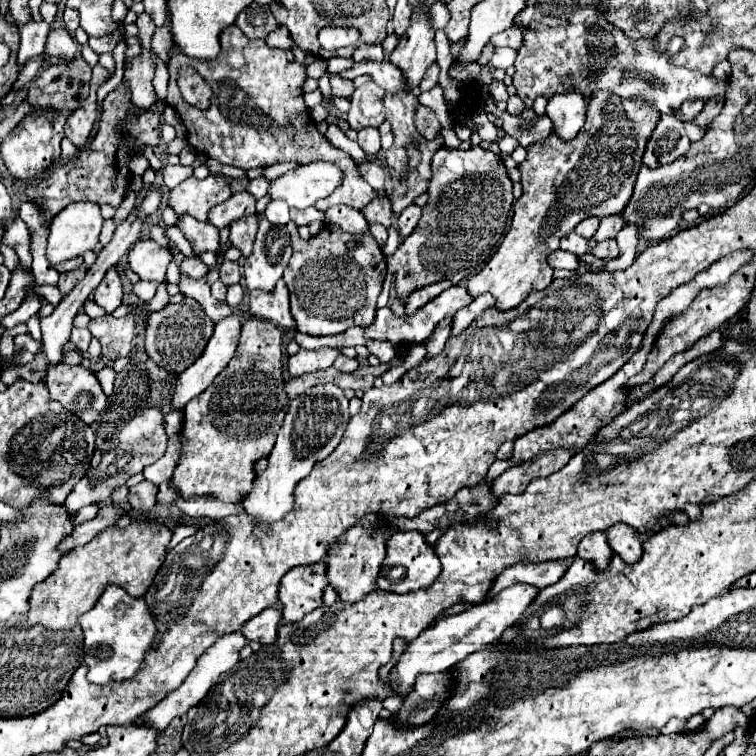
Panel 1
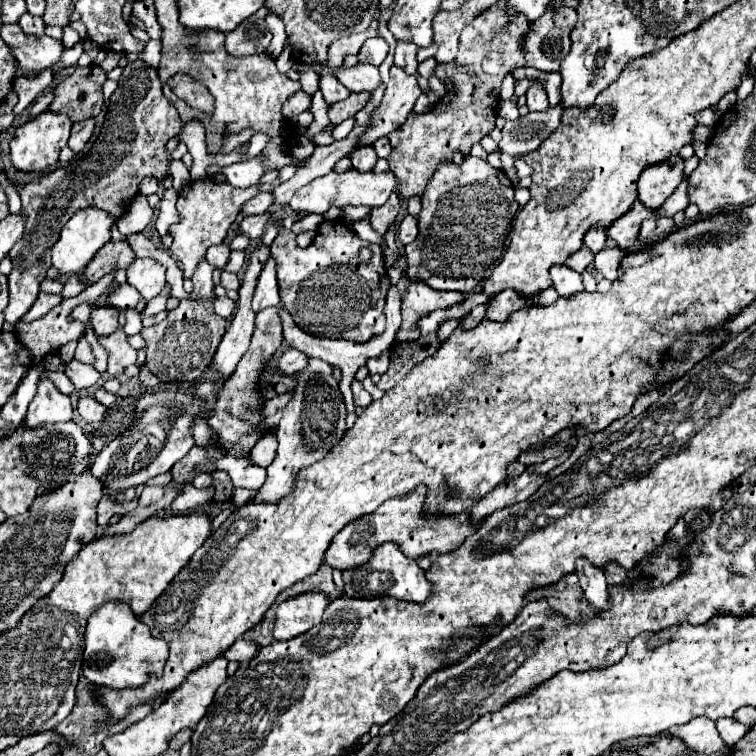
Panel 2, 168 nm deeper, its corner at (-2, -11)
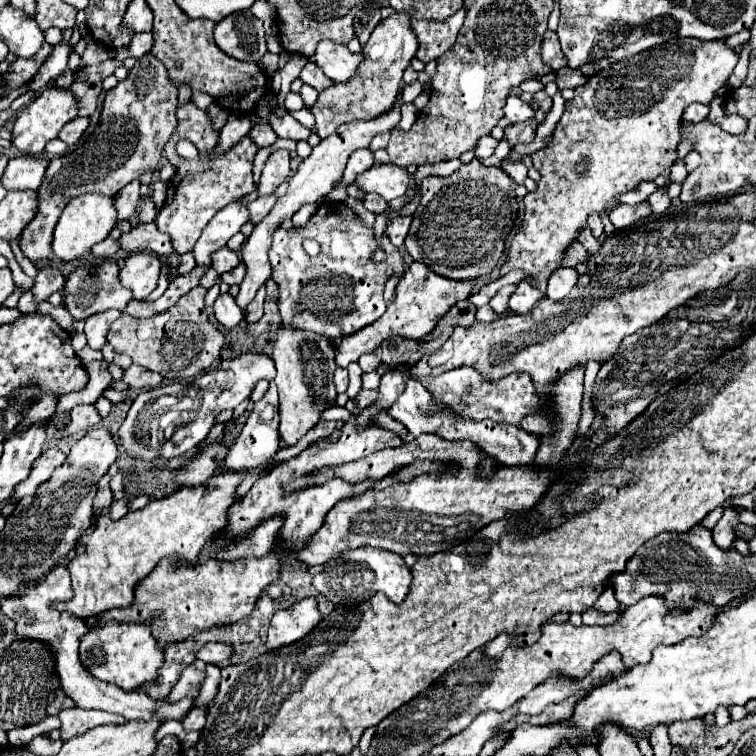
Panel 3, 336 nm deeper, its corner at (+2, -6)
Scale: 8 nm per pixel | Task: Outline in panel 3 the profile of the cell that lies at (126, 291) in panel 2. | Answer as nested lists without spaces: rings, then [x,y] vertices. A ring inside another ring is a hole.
[[[102,261],[100,265],[78,265],[64,283],[64,309],[74,321],[84,321],[108,309],[124,309],[130,303],[130,291],[118,283],[118,265]]]

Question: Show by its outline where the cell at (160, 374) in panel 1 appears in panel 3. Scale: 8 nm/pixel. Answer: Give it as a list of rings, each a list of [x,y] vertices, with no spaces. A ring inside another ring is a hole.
[[[130,365],[130,369],[124,371],[124,377],[122,377],[122,383],[132,387],[132,389],[140,389],[140,391],[146,391],[146,389],[154,389],[162,383],[162,375],[160,373],[154,373],[154,371],[148,371],[140,365]]]

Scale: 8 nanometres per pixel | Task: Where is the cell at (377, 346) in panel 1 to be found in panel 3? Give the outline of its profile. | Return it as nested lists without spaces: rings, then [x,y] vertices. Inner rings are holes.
[[[372,351],[372,353],[366,353],[358,359],[358,365],[362,367],[362,371],[376,371],[378,365],[380,365],[380,355],[378,351]]]

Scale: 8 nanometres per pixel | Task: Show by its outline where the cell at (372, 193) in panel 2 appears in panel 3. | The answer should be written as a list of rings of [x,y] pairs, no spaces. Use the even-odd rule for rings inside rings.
[[[386,163],[380,167],[372,167],[370,171],[362,173],[356,183],[366,193],[378,193],[386,201],[402,197],[410,189],[410,175],[406,169]]]

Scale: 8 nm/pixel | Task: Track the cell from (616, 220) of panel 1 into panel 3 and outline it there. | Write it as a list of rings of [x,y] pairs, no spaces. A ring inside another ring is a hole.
[[[638,203],[638,205],[618,205],[610,211],[610,221],[616,229],[624,229],[632,223],[640,223],[642,219],[650,217],[652,209],[648,203]]]

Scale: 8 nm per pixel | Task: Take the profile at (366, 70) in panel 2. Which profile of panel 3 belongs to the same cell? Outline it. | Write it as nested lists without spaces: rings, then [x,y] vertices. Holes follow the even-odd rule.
[[[324,39],[316,45],[312,59],[332,81],[346,81],[350,75],[354,75],[358,63],[362,61],[362,55],[350,53],[346,45]]]

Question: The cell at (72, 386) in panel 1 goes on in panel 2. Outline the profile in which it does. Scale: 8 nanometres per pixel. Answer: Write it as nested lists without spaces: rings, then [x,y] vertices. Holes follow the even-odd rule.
[[[80,396],[78,398],[78,414],[86,420],[86,422],[100,422],[102,416],[106,412],[106,406],[98,404],[92,396]]]

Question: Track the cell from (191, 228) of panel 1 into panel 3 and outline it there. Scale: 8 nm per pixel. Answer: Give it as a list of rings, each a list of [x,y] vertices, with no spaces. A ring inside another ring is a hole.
[[[222,247],[222,249],[212,253],[212,269],[216,269],[218,275],[222,275],[226,271],[232,271],[238,263],[240,263],[240,259],[238,259],[236,251],[232,251],[228,247]]]

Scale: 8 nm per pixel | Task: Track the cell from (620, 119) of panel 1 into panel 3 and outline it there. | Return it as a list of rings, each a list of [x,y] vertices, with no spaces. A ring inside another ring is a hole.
[[[680,39],[636,53],[630,59],[616,61],[608,69],[592,75],[584,87],[576,87],[576,97],[566,103],[566,111],[556,125],[552,143],[548,149],[540,149],[532,155],[534,167],[542,179],[538,181],[538,191],[524,197],[524,223],[510,243],[508,259],[500,267],[500,275],[506,275],[510,269],[522,269],[534,275],[532,285],[544,291],[548,277],[560,267],[562,251],[566,251],[566,247],[578,237],[578,231],[586,225],[590,213],[606,211],[620,193],[634,189],[642,181],[654,181],[672,167],[672,161],[678,159],[676,147],[680,143],[678,127],[682,111],[694,101],[710,103],[714,93],[722,89],[732,75],[736,63],[738,55],[734,49],[728,49],[724,41]]]

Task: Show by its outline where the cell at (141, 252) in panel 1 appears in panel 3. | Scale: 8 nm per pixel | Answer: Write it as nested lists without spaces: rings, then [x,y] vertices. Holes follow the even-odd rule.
[[[132,253],[120,269],[120,283],[132,291],[132,299],[146,299],[158,283],[160,261],[150,253]]]

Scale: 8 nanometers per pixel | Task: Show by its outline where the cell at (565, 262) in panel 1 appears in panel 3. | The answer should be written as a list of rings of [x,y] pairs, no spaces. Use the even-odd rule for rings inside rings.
[[[558,269],[554,271],[554,275],[548,279],[548,291],[546,295],[552,299],[552,301],[560,301],[564,299],[576,285],[576,279],[578,279],[578,273],[574,269]]]

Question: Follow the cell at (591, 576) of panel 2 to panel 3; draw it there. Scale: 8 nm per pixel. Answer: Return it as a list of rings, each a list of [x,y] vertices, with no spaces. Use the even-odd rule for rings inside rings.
[[[606,587],[606,591],[598,597],[598,603],[594,603],[594,609],[602,611],[602,613],[618,611],[618,609],[620,609],[620,603],[618,603],[618,601],[616,601],[616,597],[614,597],[614,589]]]

